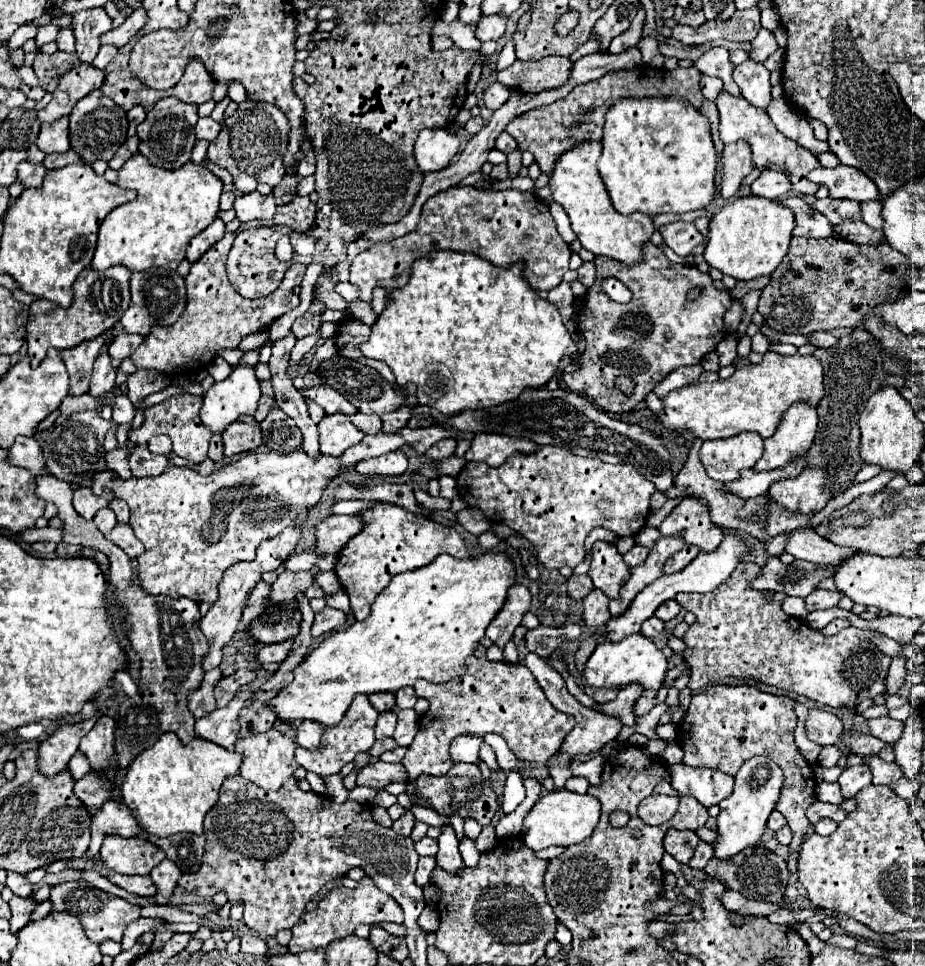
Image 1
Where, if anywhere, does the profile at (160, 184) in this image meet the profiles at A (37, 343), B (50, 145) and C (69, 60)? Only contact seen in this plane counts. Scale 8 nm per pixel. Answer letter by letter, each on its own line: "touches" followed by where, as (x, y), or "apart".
A: touches (111, 267)
B: apart
C: apart

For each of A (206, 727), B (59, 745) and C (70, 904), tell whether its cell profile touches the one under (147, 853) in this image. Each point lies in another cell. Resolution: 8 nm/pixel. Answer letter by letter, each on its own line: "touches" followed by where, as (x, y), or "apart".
A: apart
B: apart
C: apart

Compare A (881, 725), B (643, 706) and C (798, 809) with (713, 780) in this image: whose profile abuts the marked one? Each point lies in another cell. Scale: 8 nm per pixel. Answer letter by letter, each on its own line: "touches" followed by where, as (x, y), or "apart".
A: apart
B: apart
C: touches (708, 767)

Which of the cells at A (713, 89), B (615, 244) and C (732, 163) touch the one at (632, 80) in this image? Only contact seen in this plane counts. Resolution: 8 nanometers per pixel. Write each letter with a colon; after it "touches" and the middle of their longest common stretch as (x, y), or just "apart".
A: touches (700, 88)
B: touches (569, 151)
C: apart

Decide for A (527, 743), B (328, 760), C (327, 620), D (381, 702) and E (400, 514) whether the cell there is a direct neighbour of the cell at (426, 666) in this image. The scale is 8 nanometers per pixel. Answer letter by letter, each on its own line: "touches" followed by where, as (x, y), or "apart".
A: touches (446, 682)
B: touches (347, 710)
C: touches (333, 631)
D: touches (382, 691)
E: touches (407, 571)

